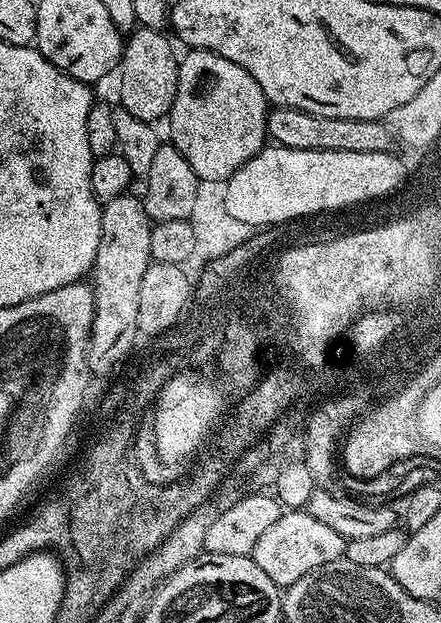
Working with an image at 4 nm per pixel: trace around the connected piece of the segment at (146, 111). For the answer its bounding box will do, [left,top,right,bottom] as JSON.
[118,27,178,121]

